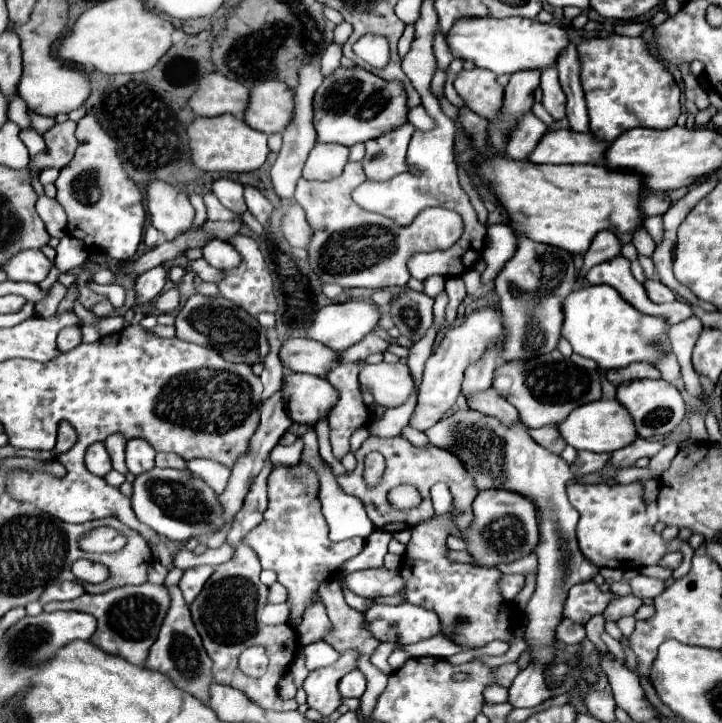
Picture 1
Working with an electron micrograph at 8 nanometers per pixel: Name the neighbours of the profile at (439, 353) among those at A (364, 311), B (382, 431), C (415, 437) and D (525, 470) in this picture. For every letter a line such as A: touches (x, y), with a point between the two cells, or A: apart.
A: apart
B: touches (413, 409)
C: touches (415, 428)
D: touches (434, 424)

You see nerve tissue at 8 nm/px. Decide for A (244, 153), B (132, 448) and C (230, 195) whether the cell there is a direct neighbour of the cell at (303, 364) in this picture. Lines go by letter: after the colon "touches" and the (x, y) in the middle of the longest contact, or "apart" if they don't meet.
A: apart
B: apart
C: apart

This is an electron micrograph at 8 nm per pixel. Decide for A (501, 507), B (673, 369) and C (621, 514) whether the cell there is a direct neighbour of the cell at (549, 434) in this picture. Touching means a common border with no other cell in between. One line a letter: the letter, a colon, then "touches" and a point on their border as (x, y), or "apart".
A: apart
B: apart
C: apart

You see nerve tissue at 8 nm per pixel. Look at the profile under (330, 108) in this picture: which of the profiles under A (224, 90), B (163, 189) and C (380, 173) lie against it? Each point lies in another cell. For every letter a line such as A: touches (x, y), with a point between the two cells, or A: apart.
A: apart
B: apart
C: touches (386, 132)

